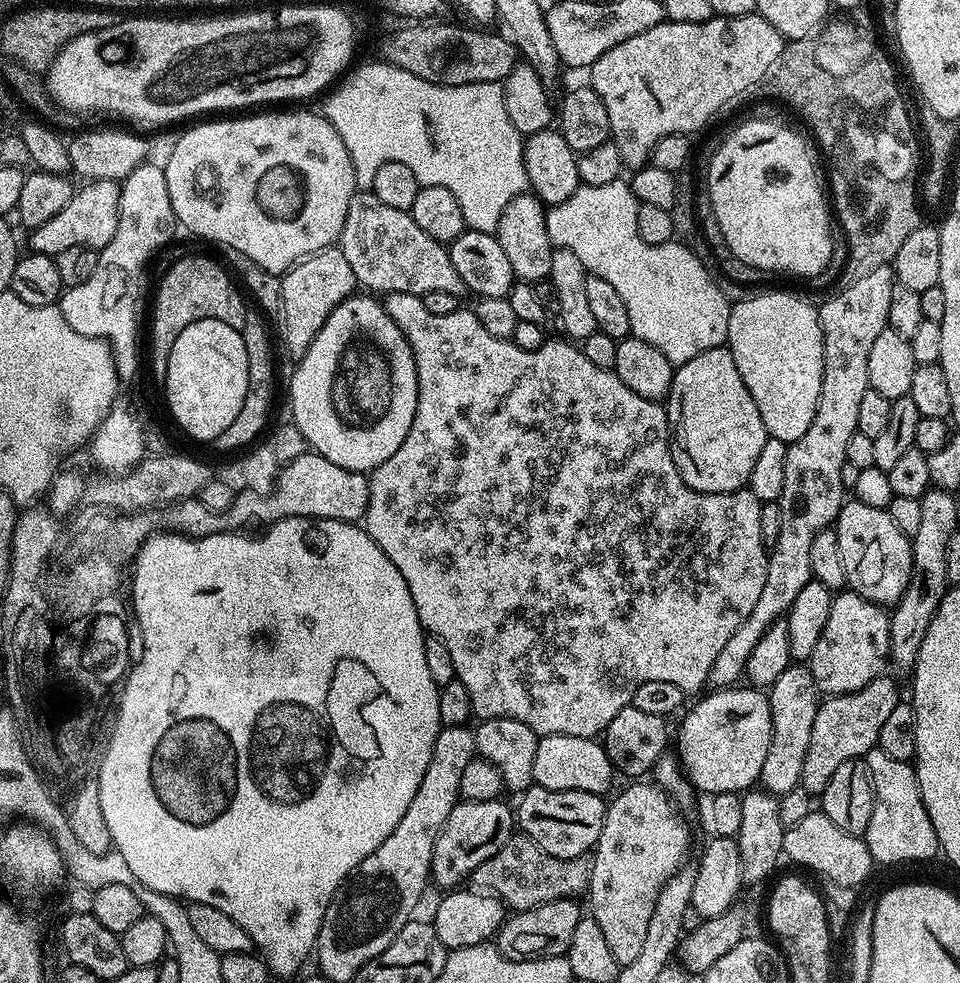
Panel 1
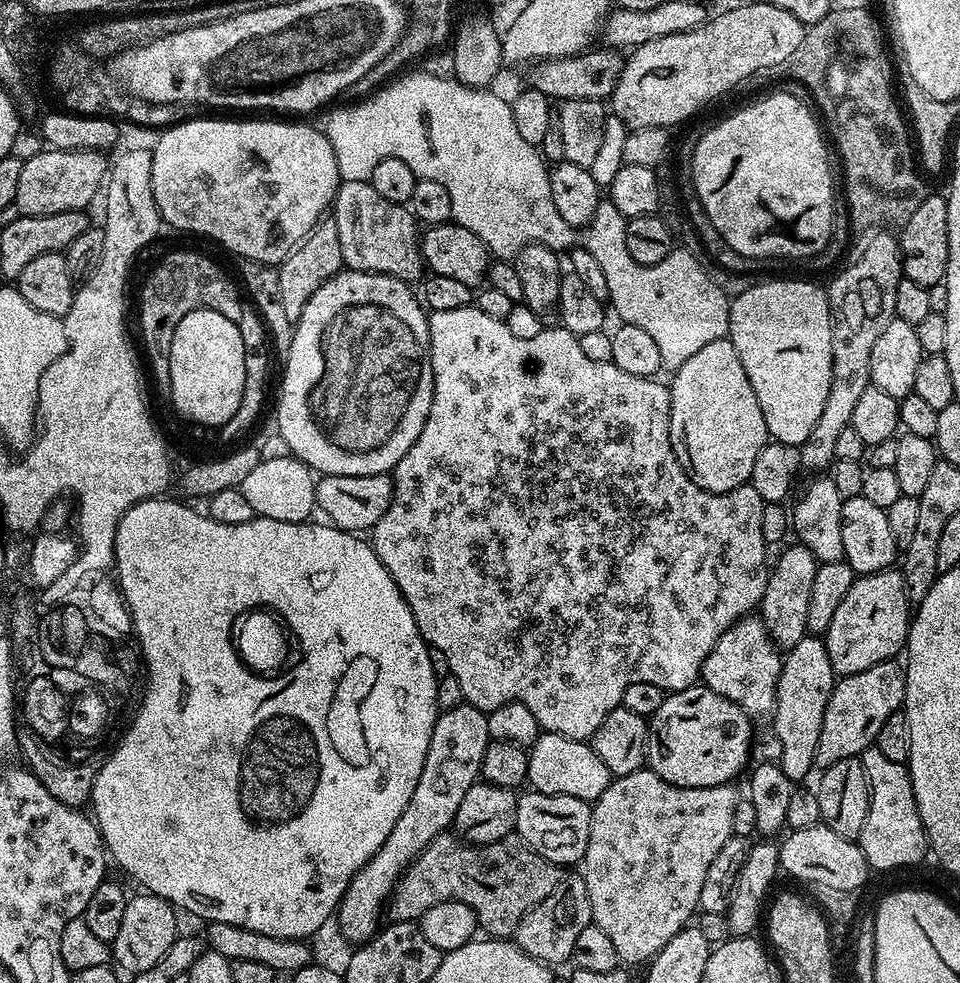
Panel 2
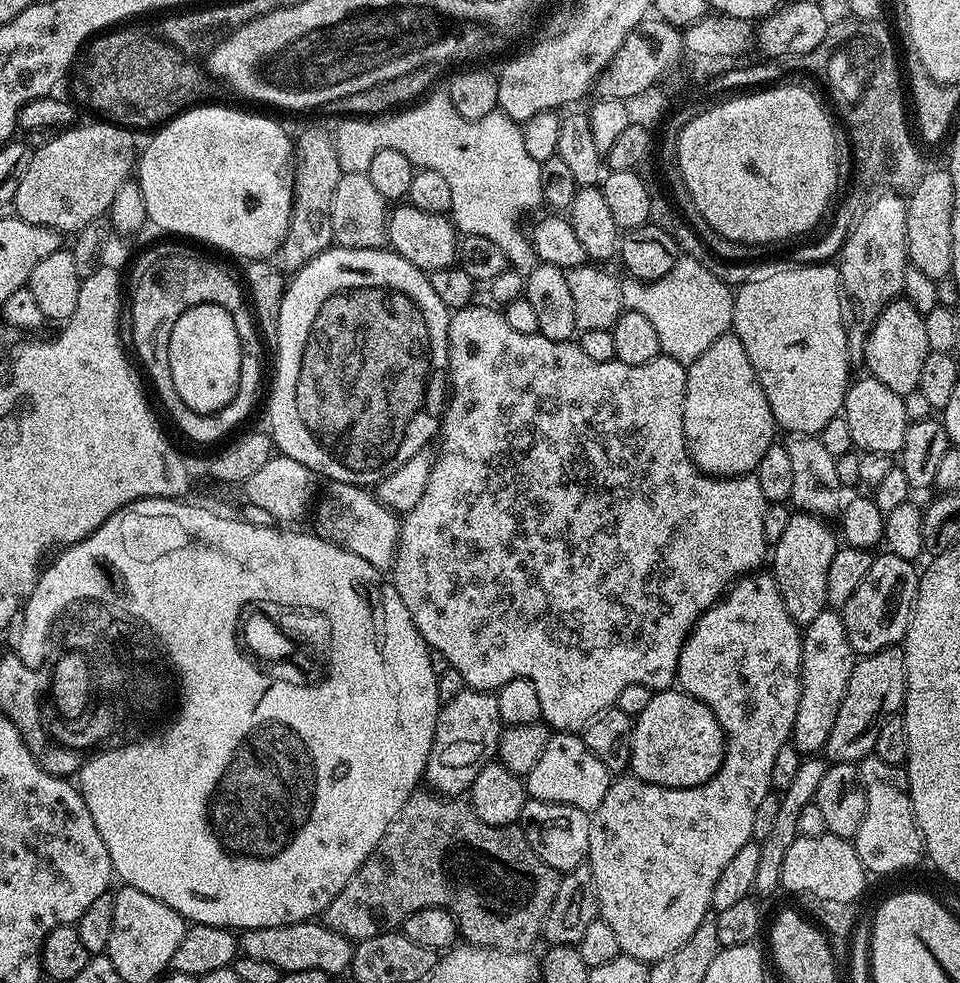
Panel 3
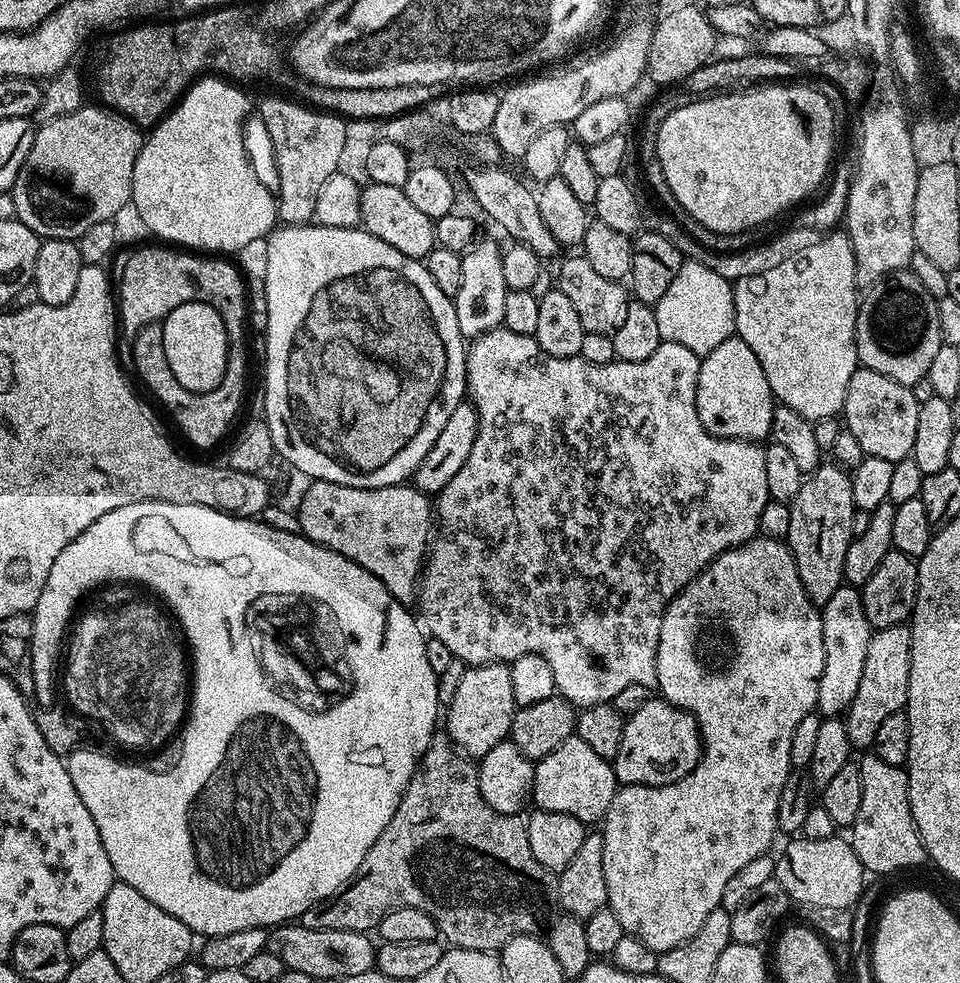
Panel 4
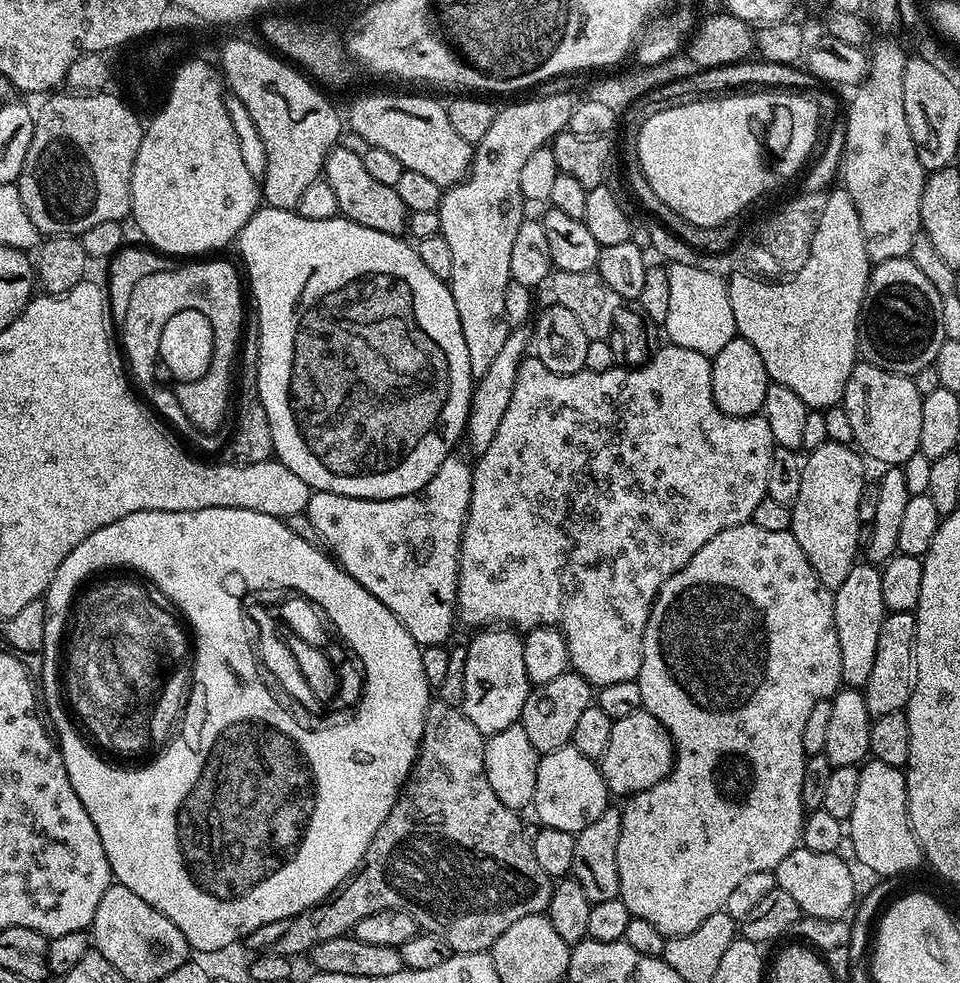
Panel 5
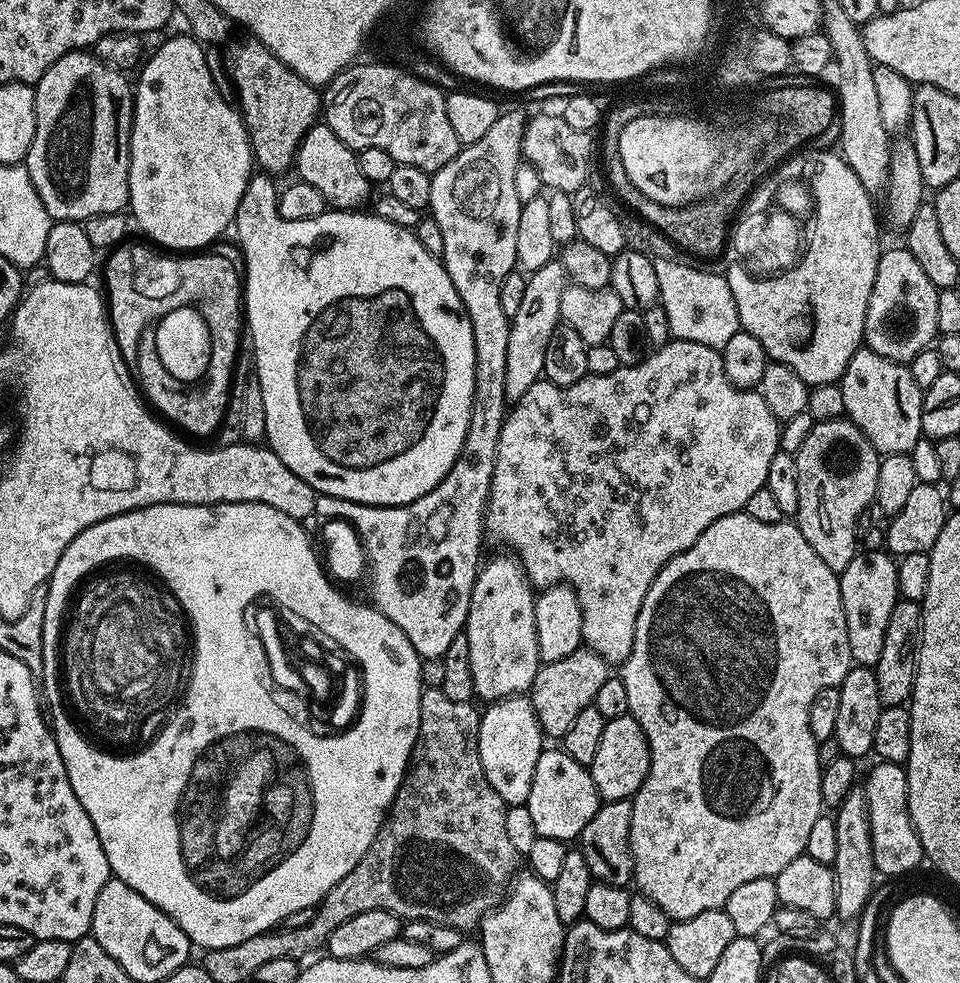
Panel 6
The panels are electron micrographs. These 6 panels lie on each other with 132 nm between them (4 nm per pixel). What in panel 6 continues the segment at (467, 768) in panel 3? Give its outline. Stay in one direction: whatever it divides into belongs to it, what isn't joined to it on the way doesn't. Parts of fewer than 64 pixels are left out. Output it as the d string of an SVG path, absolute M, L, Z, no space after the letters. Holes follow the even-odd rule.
M515 555L496 556L476 573L476 585L470 594L470 610L462 635L470 642L470 670L474 673L476 700L491 702L527 693L542 663L538 650L538 630L534 626L536 602L532 583Z

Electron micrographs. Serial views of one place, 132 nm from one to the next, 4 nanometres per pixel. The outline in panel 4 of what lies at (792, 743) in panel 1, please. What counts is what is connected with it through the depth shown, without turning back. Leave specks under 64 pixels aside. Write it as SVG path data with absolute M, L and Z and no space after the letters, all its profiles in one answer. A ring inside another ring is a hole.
M849 584L841 585L834 592L829 602L820 608L820 617L824 669L818 682L816 712L824 718L840 718L847 713L854 694L858 694L858 682L862 682L862 669L866 667L866 650L870 646L874 629L866 618L863 593Z

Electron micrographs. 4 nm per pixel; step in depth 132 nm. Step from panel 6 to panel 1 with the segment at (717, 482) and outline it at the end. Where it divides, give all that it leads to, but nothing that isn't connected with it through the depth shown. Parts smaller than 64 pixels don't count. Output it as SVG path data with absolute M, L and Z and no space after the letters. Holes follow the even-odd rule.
M389 292L382 300L384 309L390 318L402 330L402 334L407 338L410 350L414 354L414 366L418 374L418 406L414 414L414 422L410 426L410 434L406 434L406 442L386 458L378 467L372 469L368 476L368 485L370 486L370 502L368 509L362 521L362 527L365 532L378 542L382 554L398 566L398 574L406 578L406 586L410 590L410 598L414 598L414 610L418 610L420 624L429 637L436 637L441 640L443 646L450 652L451 661L456 671L455 679L466 686L466 691L470 693L470 702L472 703L473 713L480 720L489 720L490 718L514 718L518 722L526 722L530 730L534 730L537 736L553 736L554 734L566 734L567 736L590 736L599 737L606 726L628 704L631 704L634 698L634 690L642 686L642 682L674 682L674 686L682 686L686 694L692 692L699 693L700 687L708 684L708 675L714 666L714 658L718 658L722 646L726 646L729 638L734 638L738 626L746 622L750 610L758 606L758 597L762 594L762 586L766 582L768 573L768 552L762 542L762 530L760 529L760 505L761 502L749 490L738 492L699 492L690 487L682 478L678 466L672 457L672 445L670 443L670 433L668 430L668 414L663 403L646 398L638 398L626 382L622 382L616 376L615 372L602 370L598 366L592 365L586 359L586 354L575 343L567 339L560 340L545 339L544 344L538 350L518 350L518 346L511 340L494 338L482 327L482 322L478 322L475 311L457 310L454 314L430 314L426 310L423 299L414 294L405 292Z

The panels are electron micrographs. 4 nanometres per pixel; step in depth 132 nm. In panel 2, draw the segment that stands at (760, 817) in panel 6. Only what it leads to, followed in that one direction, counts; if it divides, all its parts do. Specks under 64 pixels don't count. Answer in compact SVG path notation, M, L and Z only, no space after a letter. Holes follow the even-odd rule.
M749 614L742 620L734 621L726 634L718 638L700 674L705 688L734 702L749 718L767 717L776 707L776 687L781 663L781 649L770 638L763 620L759 615ZM641 770L615 777L592 804L590 838L584 851L582 875L590 894L592 923L608 935L625 965L647 965L658 950L693 919L700 907L706 870L710 870L710 862L718 858L718 850L733 836L738 793L732 787L731 783L726 783L709 788L679 788L658 778L651 770Z

